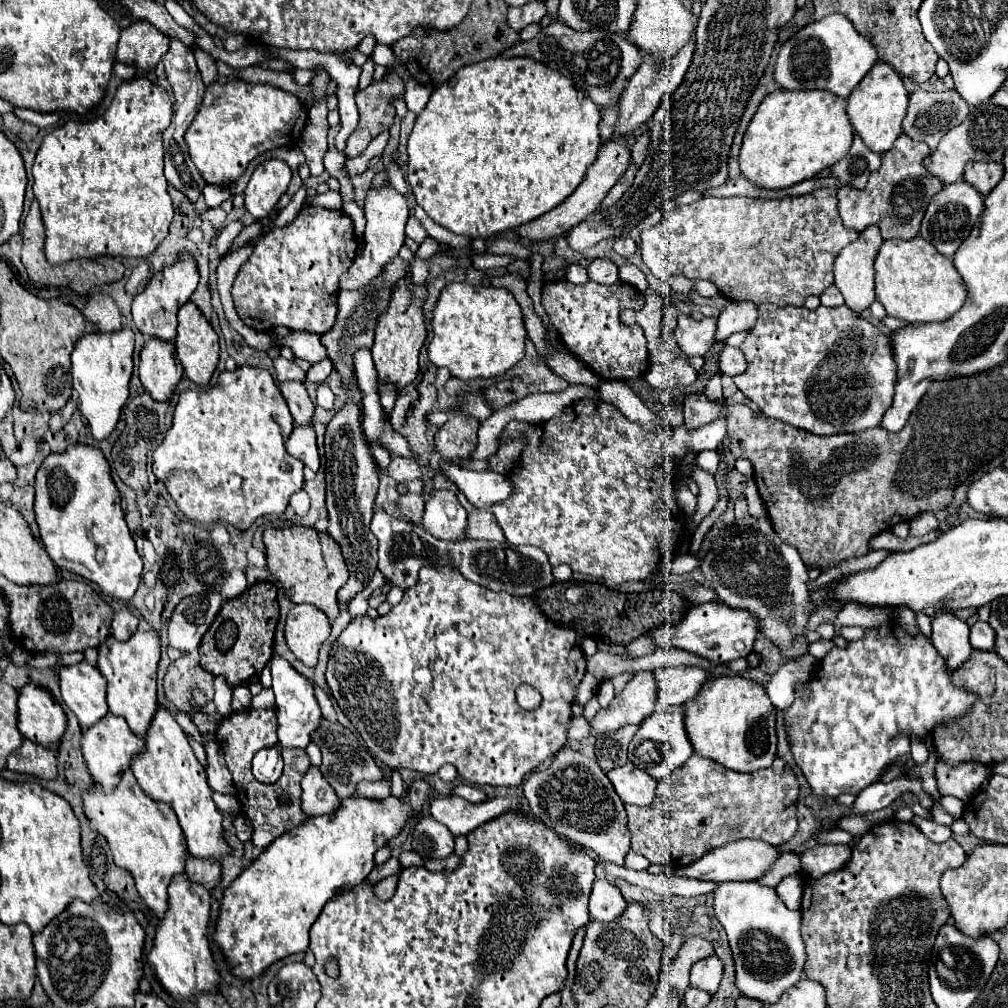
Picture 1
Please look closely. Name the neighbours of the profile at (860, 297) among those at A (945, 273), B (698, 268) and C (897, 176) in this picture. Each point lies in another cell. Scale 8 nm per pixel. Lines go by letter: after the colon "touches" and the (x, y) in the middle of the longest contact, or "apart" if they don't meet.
A: touches (874, 269)
B: touches (838, 254)
C: touches (867, 227)

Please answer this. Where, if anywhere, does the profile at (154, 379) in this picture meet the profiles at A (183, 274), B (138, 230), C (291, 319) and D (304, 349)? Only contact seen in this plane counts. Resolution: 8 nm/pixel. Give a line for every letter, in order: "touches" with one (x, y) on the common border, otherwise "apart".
A: touches (161, 338)
B: apart
C: apart
D: apart

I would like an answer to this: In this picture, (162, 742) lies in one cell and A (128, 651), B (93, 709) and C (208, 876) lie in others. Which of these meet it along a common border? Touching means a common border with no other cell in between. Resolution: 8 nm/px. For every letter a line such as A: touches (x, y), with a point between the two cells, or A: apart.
A: touches (150, 722)
B: apart
C: touches (206, 858)

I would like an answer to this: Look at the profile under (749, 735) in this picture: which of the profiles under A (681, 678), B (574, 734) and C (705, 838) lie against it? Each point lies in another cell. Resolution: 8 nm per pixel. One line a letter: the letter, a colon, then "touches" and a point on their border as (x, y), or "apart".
A: touches (698, 692)
B: apart
C: touches (733, 769)

